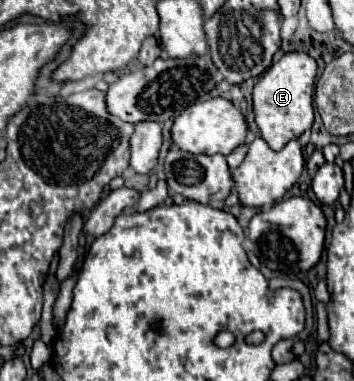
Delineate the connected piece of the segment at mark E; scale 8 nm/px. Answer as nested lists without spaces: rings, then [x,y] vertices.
[[[287,53],[273,63],[253,87],[253,113],[261,137],[273,151],[279,151],[287,141],[311,129],[313,123],[313,91],[317,63],[307,53]]]

